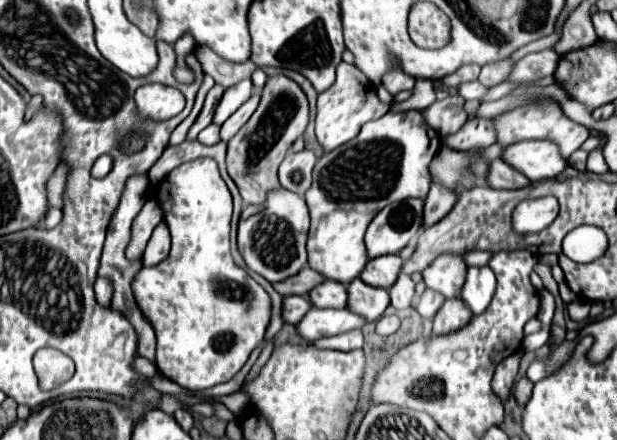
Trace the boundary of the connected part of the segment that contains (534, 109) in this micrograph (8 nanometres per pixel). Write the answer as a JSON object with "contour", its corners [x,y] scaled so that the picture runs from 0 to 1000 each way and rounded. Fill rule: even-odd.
{"contour":[[[880,232],[880,236],[857,236],[848,245],[838,245],[831,255],[818,255],[812,264],[802,268],[802,291],[806,291],[806,309],[809,309],[809,327],[825,332],[844,318],[861,318],[861,314],[887,314],[900,327],[906,327],[909,350],[912,355],[925,355],[955,309],[955,295],[929,273],[922,273],[912,255],[909,241],[903,232]]]}

